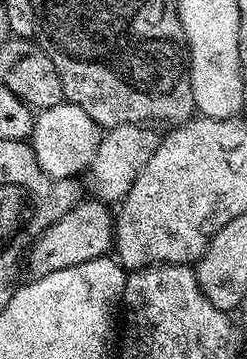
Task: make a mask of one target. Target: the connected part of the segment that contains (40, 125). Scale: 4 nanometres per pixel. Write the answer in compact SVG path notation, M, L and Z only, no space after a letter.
M64 100L52 108L37 111L34 130L28 141L40 168L49 178L74 178L89 167L102 135L103 131L94 123L92 116L84 112L84 108Z

